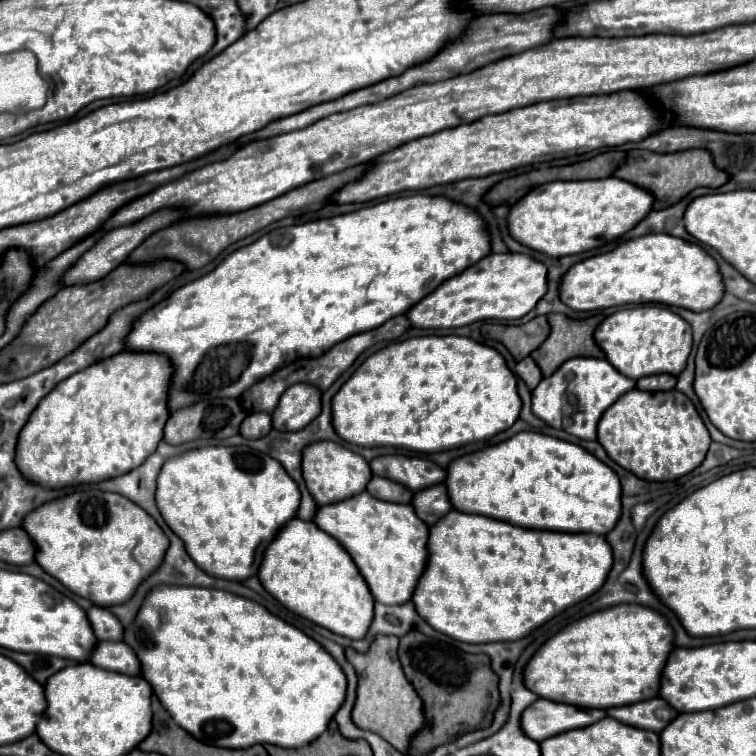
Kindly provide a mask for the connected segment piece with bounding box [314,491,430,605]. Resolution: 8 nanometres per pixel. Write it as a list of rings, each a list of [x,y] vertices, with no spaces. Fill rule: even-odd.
[[[362,491],[342,503],[318,507],[314,523],[338,539],[350,553],[376,601],[384,605],[402,605],[412,601],[416,585],[426,569],[430,529],[422,519],[418,519],[418,515],[414,515],[410,505],[386,503],[374,499],[368,491]]]

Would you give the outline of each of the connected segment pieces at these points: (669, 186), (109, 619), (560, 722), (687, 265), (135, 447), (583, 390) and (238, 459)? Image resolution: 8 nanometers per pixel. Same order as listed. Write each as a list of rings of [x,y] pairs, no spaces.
[[[686,149],[678,153],[652,153],[642,151],[642,159],[632,159],[614,171],[614,177],[634,183],[654,195],[654,209],[666,209],[678,203],[686,193],[696,187],[720,187],[728,181],[728,175],[714,167],[712,155],[706,149]]]
[[[92,607],[92,609],[88,609],[88,619],[90,619],[92,629],[98,635],[98,639],[122,641],[124,627],[122,627],[122,623],[118,623],[118,619],[114,619],[112,611],[102,609],[102,607]]]
[[[538,699],[522,713],[522,729],[526,735],[530,735],[530,739],[542,741],[570,729],[588,727],[604,717],[604,709],[586,709],[550,699]]]
[[[664,233],[630,239],[616,249],[574,263],[560,279],[558,295],[574,311],[596,311],[620,305],[662,303],[690,311],[712,309],[724,293],[716,261],[696,243]]]
[[[122,351],[102,363],[96,363],[70,379],[64,379],[38,407],[32,411],[26,427],[18,435],[18,471],[30,479],[30,483],[42,483],[42,487],[64,489],[80,483],[98,483],[140,467],[142,461],[162,441],[162,429],[168,421],[166,387],[172,375],[168,359],[152,353]]]
[[[568,359],[554,375],[544,377],[532,391],[532,413],[554,429],[562,429],[570,435],[592,441],[596,439],[596,425],[602,413],[634,387],[636,381],[618,373],[606,359]]]
[[[202,447],[186,451],[164,463],[156,489],[158,509],[168,527],[184,541],[188,555],[202,571],[228,581],[246,581],[258,575],[264,551],[278,531],[298,513],[298,485],[276,459],[246,447]]]

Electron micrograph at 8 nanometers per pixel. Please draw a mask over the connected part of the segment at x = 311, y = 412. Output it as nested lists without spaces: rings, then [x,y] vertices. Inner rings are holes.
[[[298,383],[288,387],[280,397],[272,413],[272,427],[276,431],[302,431],[316,415],[320,415],[320,391],[312,385]]]

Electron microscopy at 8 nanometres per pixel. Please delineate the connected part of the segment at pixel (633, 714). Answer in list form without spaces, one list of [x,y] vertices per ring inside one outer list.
[[[658,697],[658,699],[648,699],[648,701],[624,705],[624,707],[612,707],[612,709],[608,709],[608,715],[626,723],[626,725],[660,733],[668,725],[668,721],[660,721],[656,717],[658,707],[670,707],[670,705]]]

